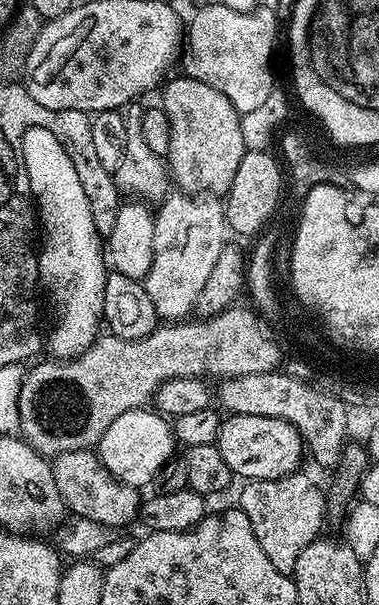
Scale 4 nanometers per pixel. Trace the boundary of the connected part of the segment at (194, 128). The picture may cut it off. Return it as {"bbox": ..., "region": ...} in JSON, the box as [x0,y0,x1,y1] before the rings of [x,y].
{"bbox":[160,75,247,195],"region":[[[184,75],[166,80],[165,94],[160,104],[167,119],[171,119],[171,147],[167,154],[167,168],[172,181],[180,192],[194,195],[224,195],[239,171],[239,163],[247,152],[243,143],[241,114],[215,87],[199,83]]]}

